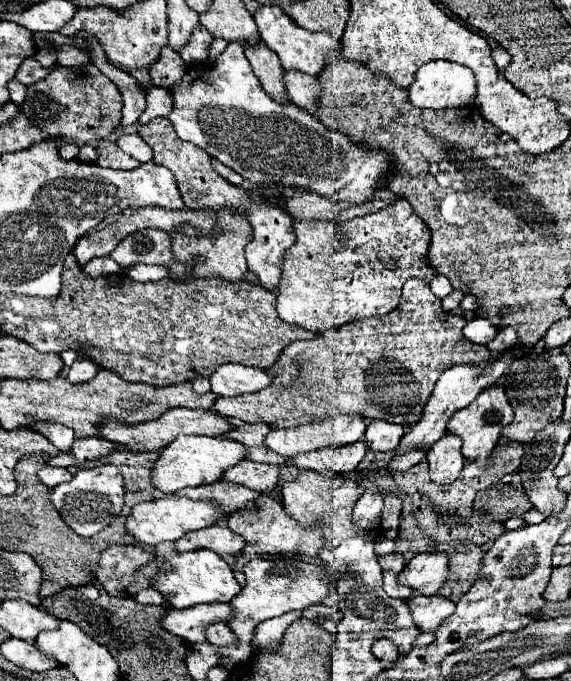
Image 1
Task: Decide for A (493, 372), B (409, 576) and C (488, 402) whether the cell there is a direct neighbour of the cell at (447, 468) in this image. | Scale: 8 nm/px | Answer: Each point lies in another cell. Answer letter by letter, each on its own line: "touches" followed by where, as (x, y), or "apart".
A: touches (437, 440)
B: apart
C: touches (461, 444)

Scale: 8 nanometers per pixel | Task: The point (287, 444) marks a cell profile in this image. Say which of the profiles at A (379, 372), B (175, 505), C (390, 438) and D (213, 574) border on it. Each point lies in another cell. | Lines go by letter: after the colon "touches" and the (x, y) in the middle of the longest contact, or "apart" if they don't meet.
A: touches (321, 419)
B: apart
C: touches (365, 429)
D: apart

